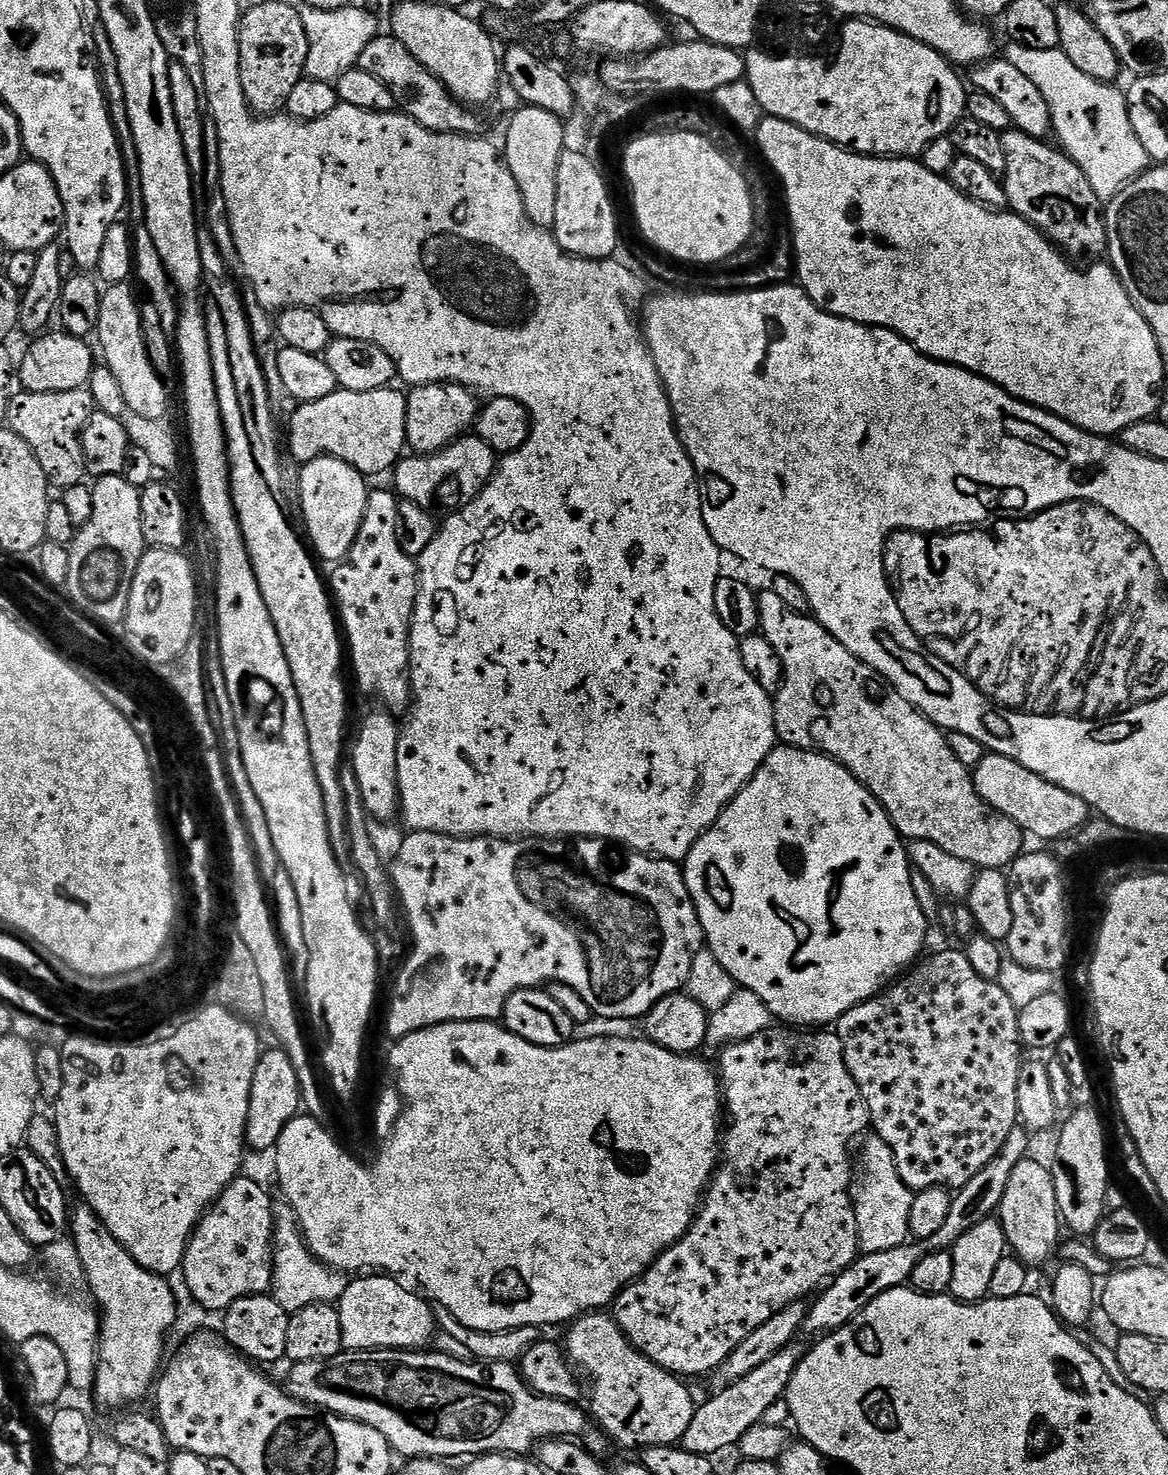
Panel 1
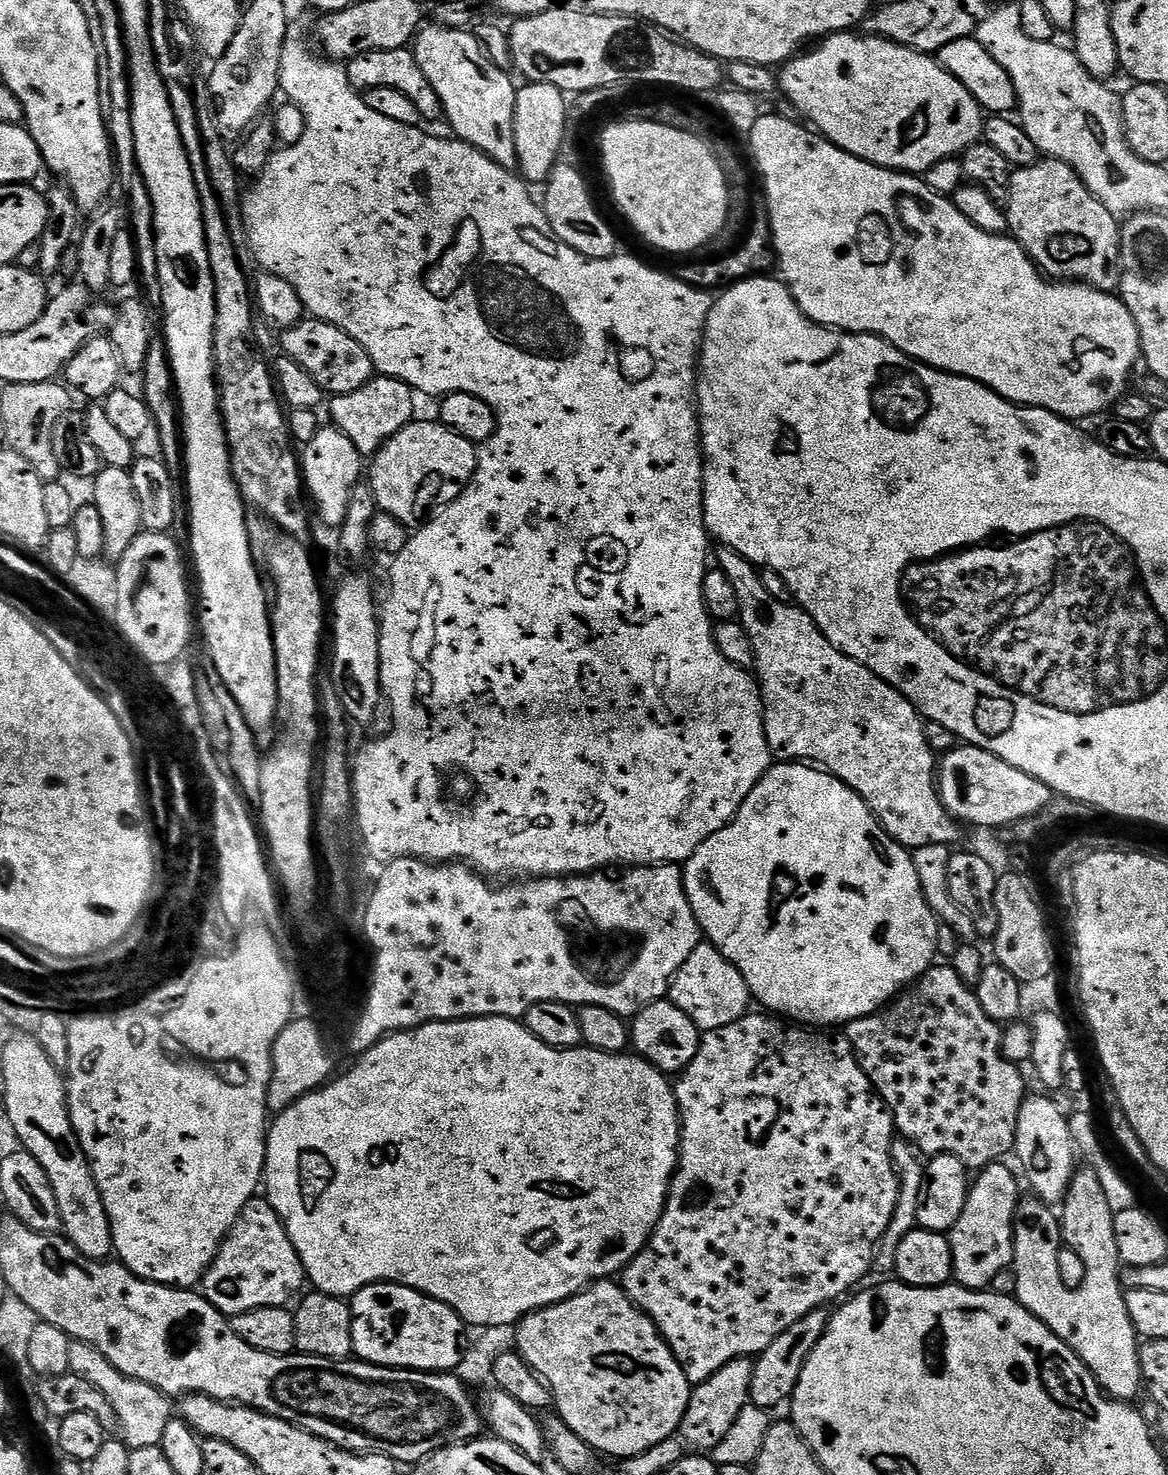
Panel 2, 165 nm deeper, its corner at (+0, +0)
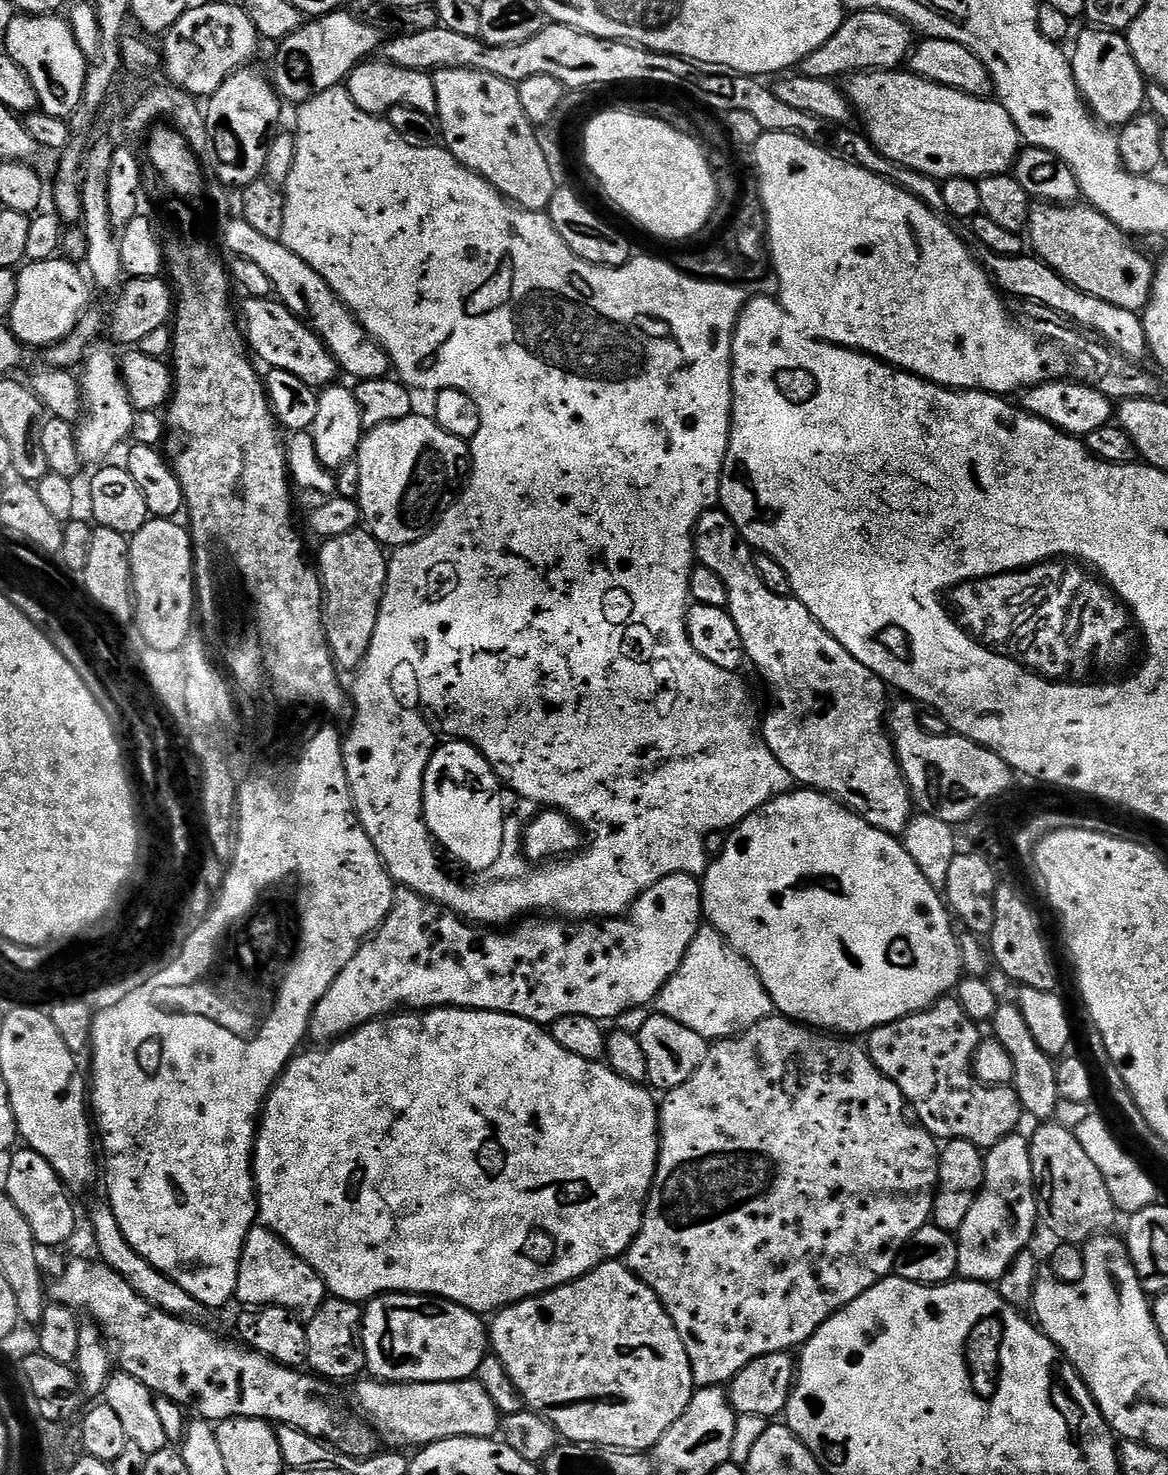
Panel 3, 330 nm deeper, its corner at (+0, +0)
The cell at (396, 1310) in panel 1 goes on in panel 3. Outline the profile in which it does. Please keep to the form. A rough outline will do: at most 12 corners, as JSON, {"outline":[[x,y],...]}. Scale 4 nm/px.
{"outline":[[406,1292],[362,1312],[375,1379],[473,1379],[489,1351],[479,1315]]}

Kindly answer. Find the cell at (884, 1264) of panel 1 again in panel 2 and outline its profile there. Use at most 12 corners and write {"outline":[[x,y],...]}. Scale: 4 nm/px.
{"outline":[[816,1308],[755,1357],[751,1403],[792,1399],[830,1312]]}

